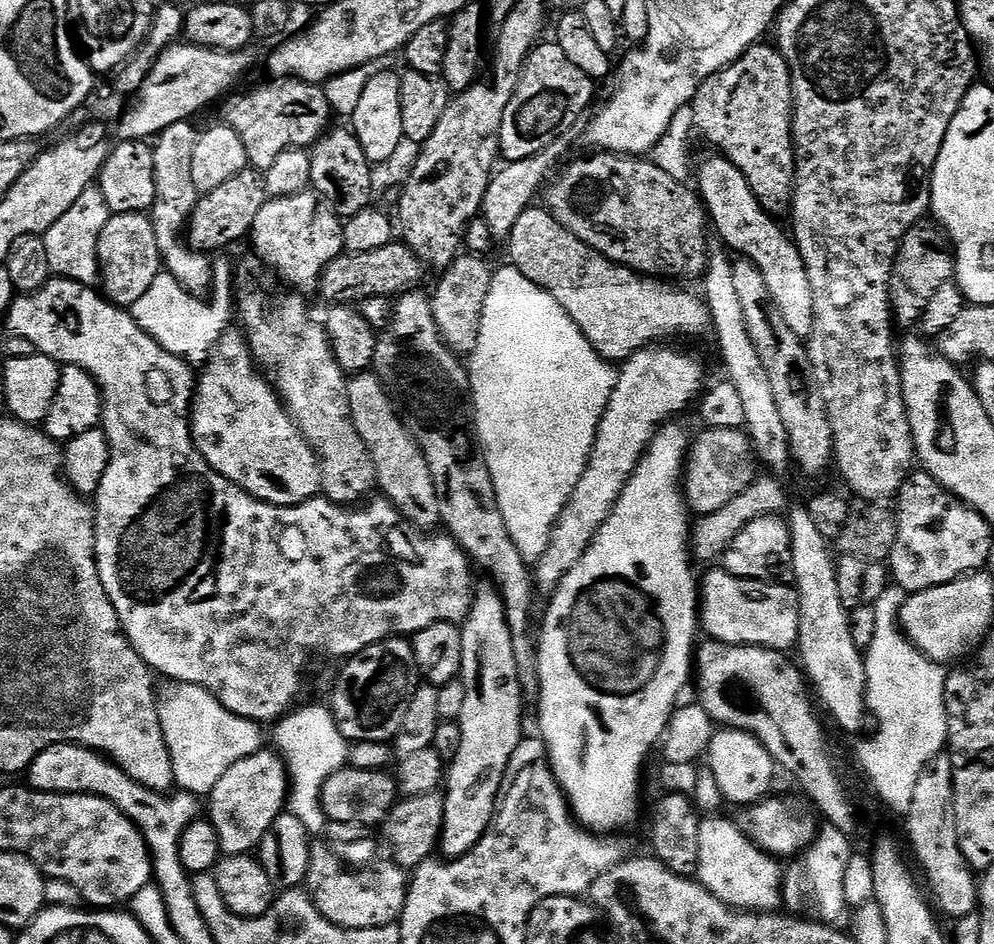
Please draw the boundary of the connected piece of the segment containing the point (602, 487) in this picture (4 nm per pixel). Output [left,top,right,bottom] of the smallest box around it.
[534,346,705,593]

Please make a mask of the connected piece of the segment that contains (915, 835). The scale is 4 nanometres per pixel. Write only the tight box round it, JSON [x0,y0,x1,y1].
[906,754,978,918]

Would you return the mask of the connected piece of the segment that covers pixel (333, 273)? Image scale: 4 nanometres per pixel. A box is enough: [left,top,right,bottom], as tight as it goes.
[319,242,426,305]

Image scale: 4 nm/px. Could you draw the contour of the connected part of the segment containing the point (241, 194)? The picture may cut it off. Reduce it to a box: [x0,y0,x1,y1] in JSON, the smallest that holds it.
[186,166,269,254]

